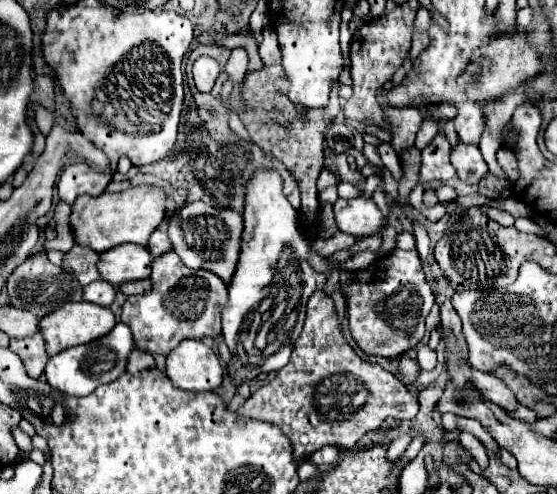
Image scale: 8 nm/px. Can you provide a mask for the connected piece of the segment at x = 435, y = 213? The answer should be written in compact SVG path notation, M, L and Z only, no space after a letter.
M436 205L436 207L430 207L430 209L422 207L420 213L422 213L426 219L430 219L430 221L440 221L440 219L446 215L446 207L444 207L444 205Z

